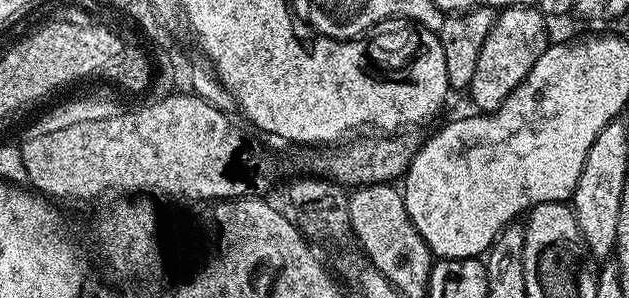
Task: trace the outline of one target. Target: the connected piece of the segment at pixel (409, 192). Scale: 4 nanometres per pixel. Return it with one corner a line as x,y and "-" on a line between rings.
539,54
539,59
541,72
531,72
494,112
472,114
458,124
445,124
441,132
414,151
413,161
403,177
403,195
407,214
434,257
443,260
484,257
493,239
530,208
556,200
565,202
572,197
576,175
541,176
541,151
561,160
572,156
582,158
596,136
589,136
589,112
565,112
565,88
557,88
557,64
549,64
549,56
544,54

